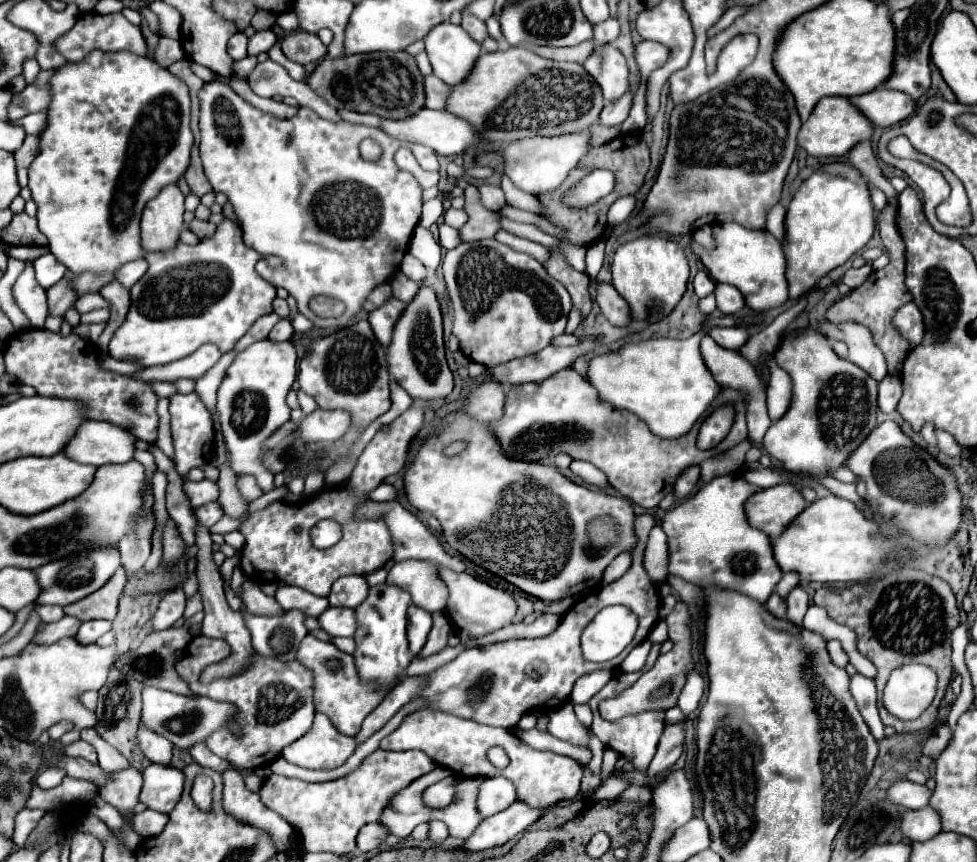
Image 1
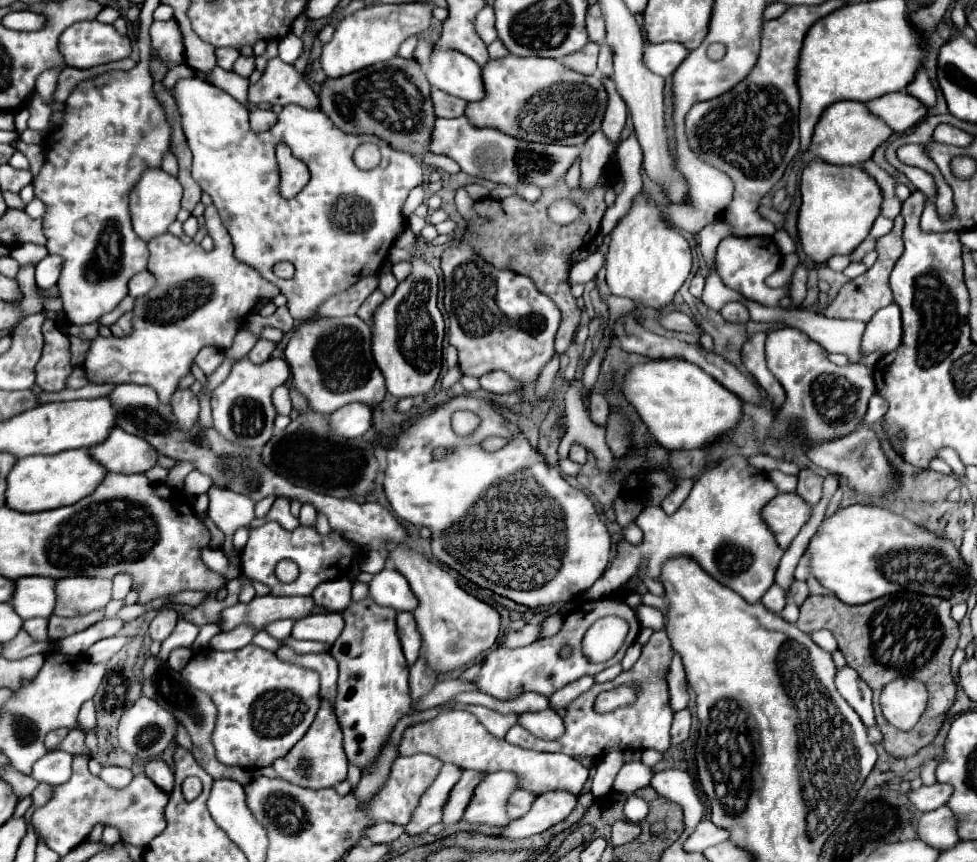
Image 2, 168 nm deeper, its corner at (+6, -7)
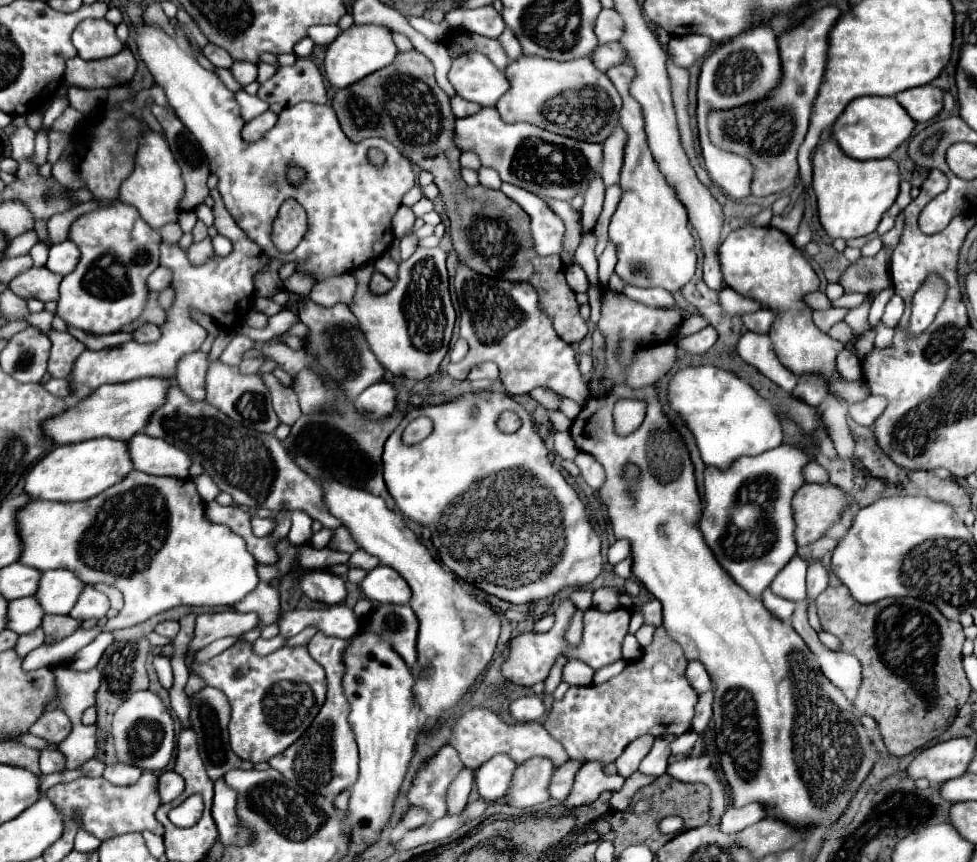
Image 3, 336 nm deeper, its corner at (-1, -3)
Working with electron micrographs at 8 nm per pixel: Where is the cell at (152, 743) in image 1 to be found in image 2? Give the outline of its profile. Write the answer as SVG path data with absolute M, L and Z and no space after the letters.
M152 759L144 765L144 773L148 779L152 779L158 789L162 789L164 793L172 793L172 787L174 787L174 773L170 771L170 767L162 761L162 759Z

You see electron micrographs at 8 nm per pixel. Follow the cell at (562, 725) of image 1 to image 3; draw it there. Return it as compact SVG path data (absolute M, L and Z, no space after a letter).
M527 695L511 701L509 705L509 715L517 723L529 723L529 721L541 721L545 715L545 705L541 697L537 695Z

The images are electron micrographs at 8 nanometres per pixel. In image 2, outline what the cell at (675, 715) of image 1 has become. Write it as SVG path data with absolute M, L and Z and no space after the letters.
M674 655L666 680L669 687L670 705L674 711L686 709L688 705L688 683L685 670L682 669L682 661L678 655Z

